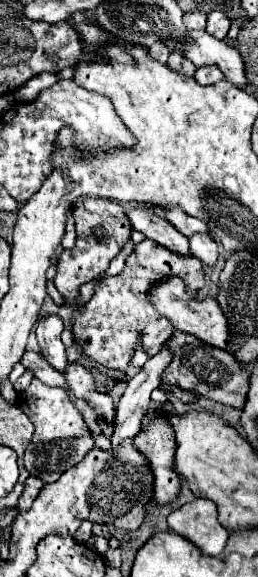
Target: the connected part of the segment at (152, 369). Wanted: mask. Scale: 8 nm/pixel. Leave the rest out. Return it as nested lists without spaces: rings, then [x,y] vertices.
[[[169,344],[163,346],[163,350],[157,356],[151,356],[143,370],[137,372],[129,382],[127,388],[117,402],[117,416],[115,416],[115,432],[113,432],[113,446],[119,446],[119,442],[127,438],[135,438],[141,430],[141,420],[151,408],[151,392],[159,388],[161,374],[165,372],[165,366],[173,360],[173,350],[169,350]]]

